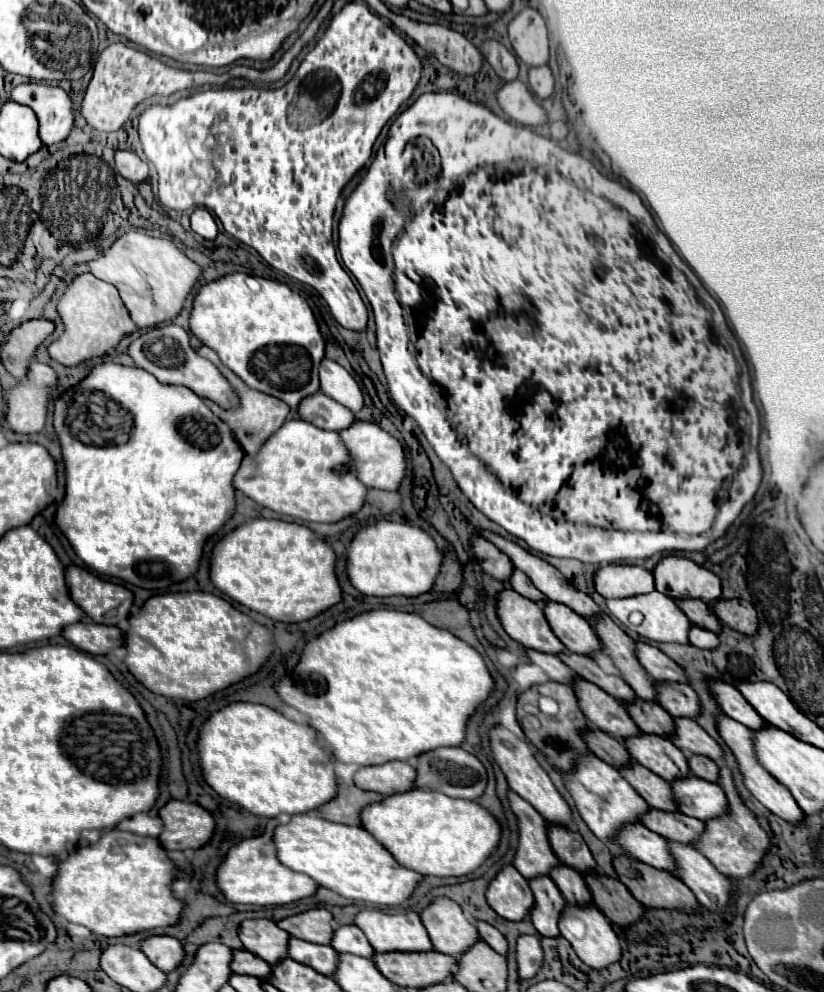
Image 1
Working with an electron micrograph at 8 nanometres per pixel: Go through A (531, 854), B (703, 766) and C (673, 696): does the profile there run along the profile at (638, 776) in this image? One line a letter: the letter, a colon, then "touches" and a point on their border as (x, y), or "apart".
A: apart
B: apart
C: apart

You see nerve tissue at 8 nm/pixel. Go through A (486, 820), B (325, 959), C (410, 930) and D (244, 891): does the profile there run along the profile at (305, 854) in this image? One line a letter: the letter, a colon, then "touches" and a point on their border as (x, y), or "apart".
A: touches (389, 852)
B: apart
C: touches (375, 905)
D: touches (290, 868)

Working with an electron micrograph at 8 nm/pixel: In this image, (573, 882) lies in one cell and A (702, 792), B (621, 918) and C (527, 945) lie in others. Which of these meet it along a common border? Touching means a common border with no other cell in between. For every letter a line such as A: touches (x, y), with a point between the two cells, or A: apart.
A: apart
B: touches (587, 887)
C: apart

